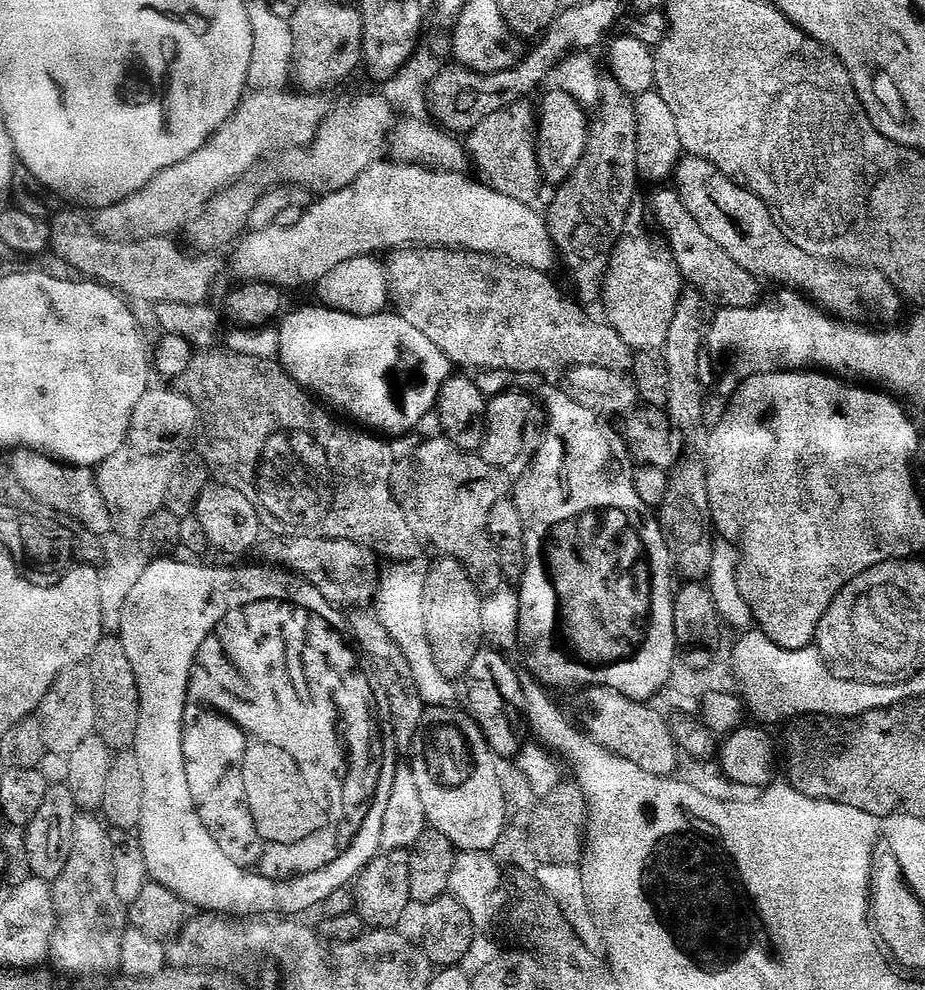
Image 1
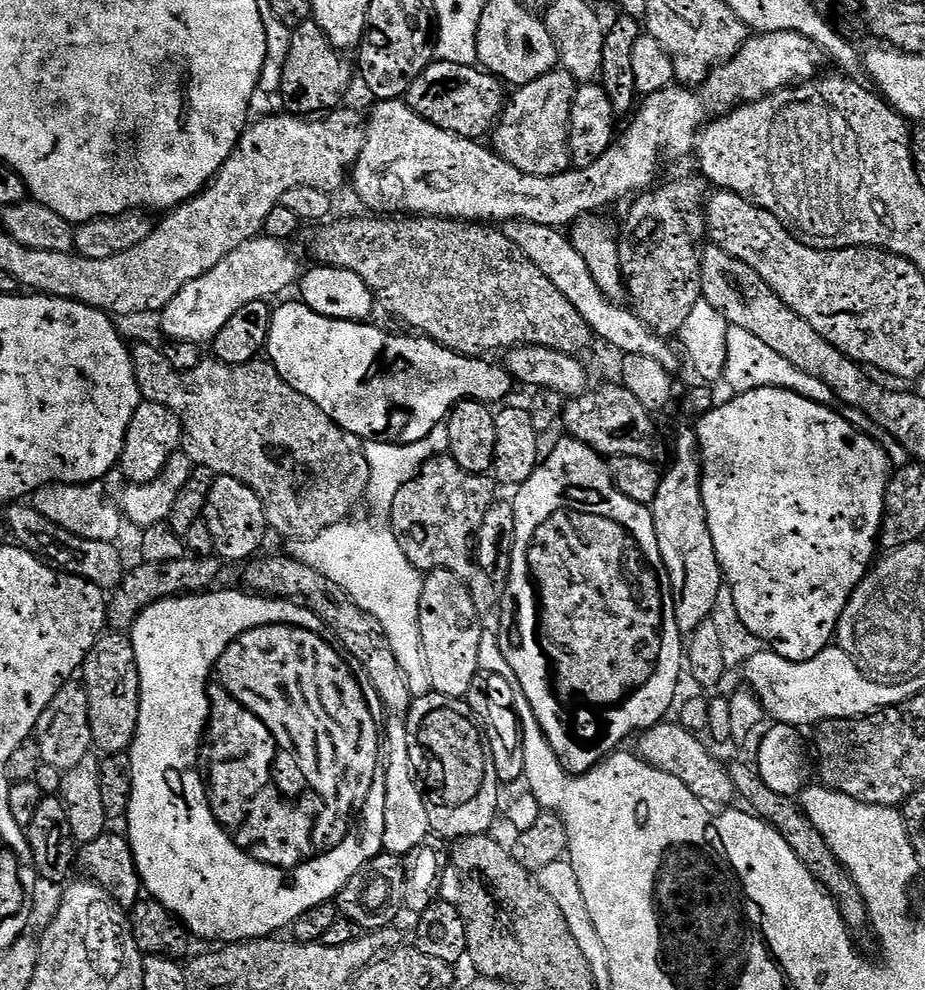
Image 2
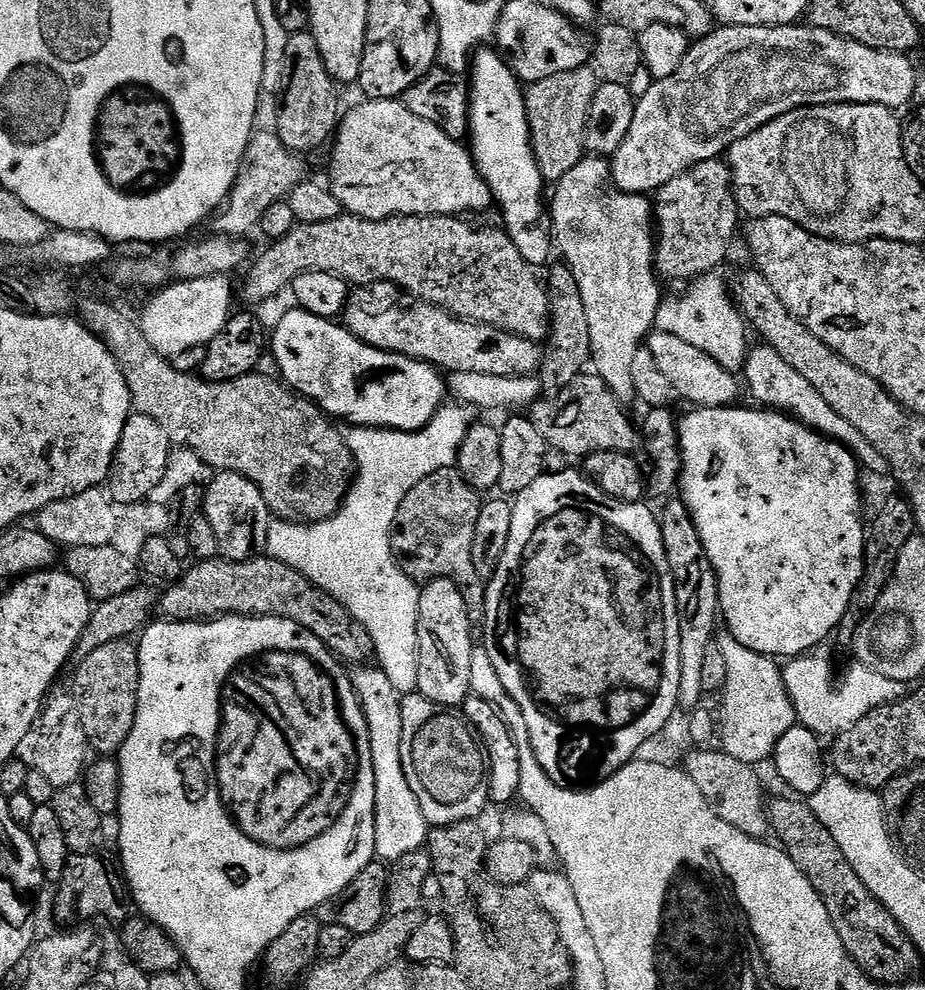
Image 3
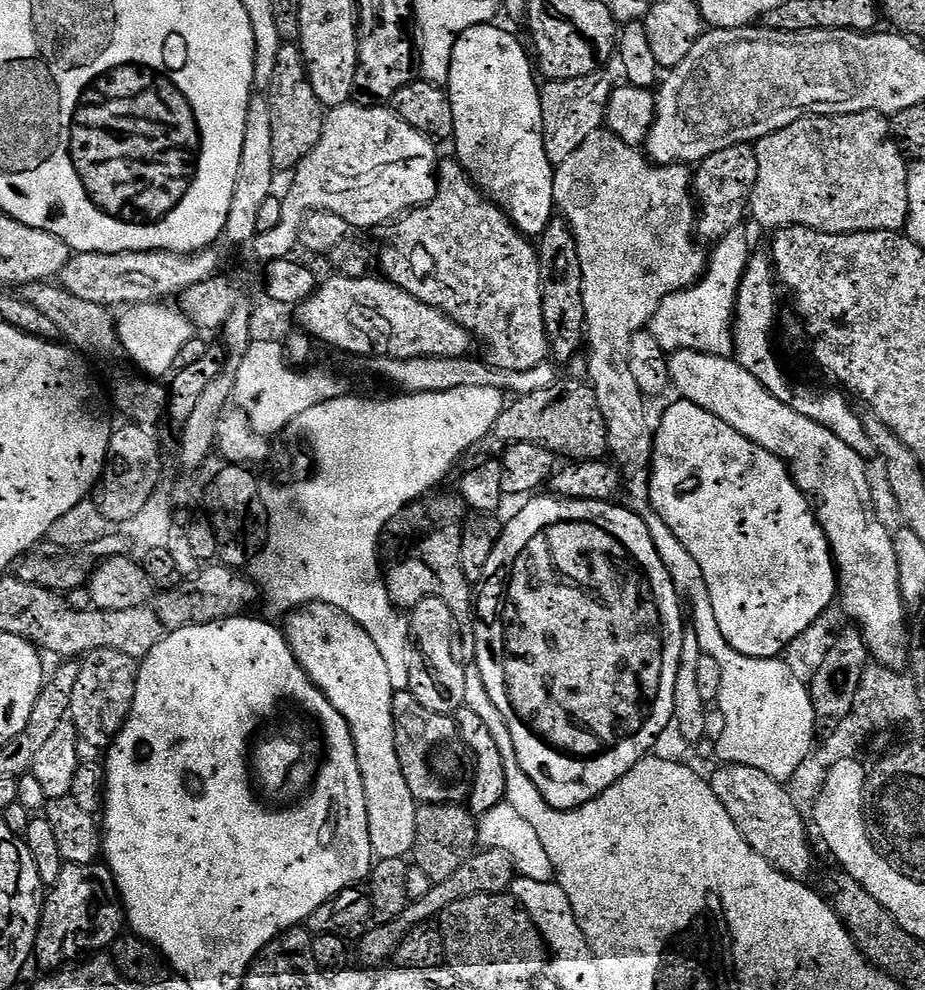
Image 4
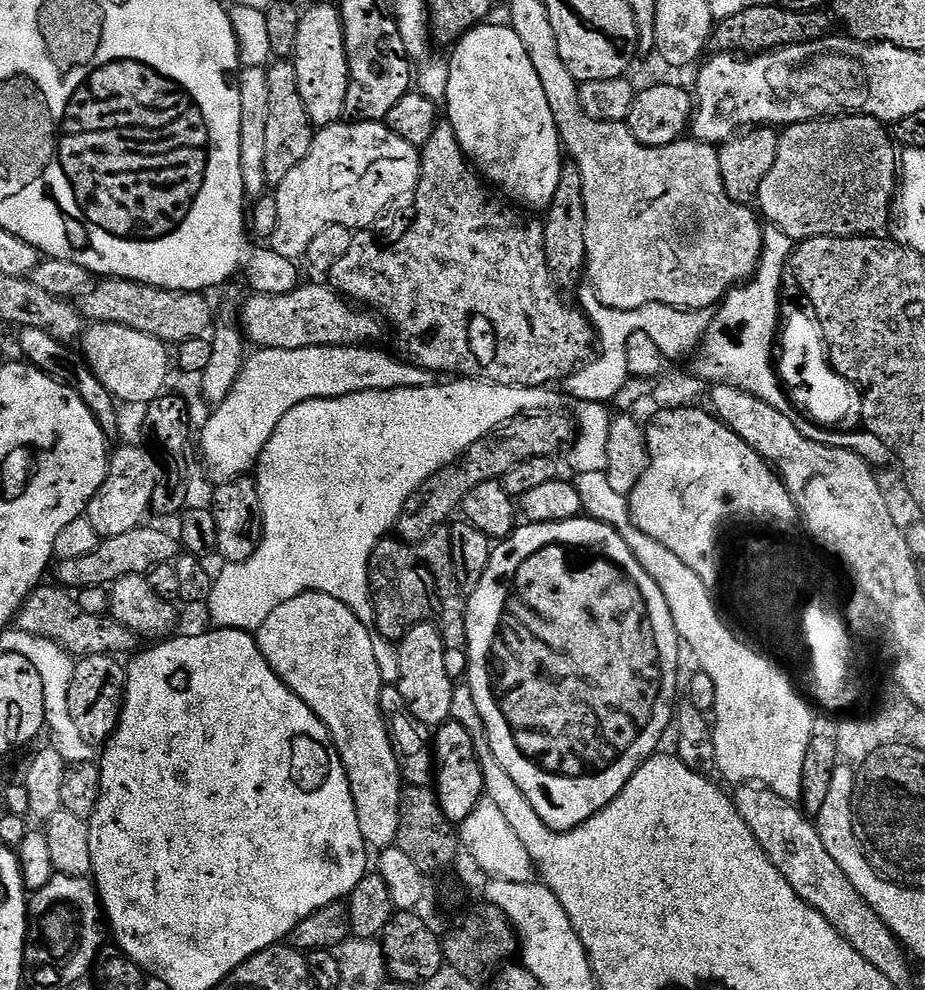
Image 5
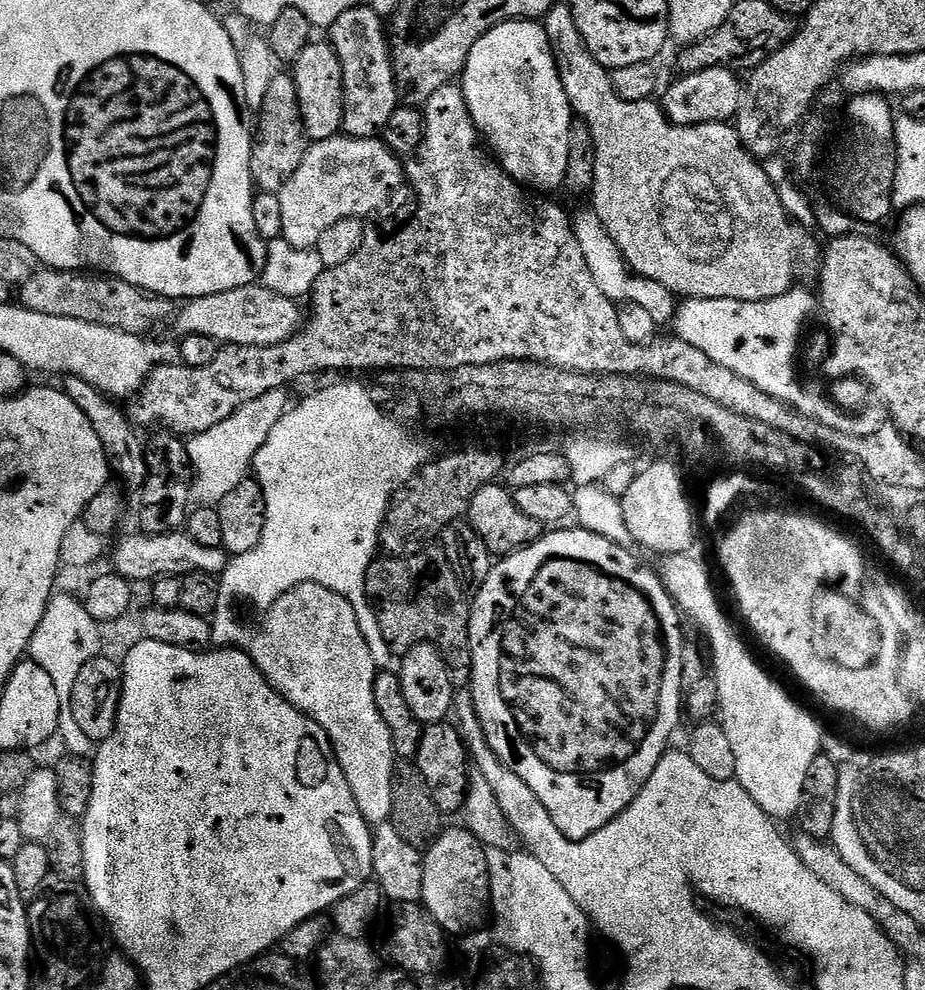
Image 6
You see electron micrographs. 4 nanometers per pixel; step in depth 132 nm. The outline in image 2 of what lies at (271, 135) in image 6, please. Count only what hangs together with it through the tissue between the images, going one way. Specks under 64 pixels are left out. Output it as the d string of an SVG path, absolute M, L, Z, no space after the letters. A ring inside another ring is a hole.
M315 22L297 24L288 41L288 53L282 70L279 99L284 99L285 113L312 118L339 109L354 80L354 68L343 60Z

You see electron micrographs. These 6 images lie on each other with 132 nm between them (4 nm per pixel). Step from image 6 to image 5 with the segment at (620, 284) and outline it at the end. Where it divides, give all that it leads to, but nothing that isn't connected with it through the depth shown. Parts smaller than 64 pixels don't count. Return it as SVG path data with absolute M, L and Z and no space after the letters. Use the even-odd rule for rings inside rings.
M647 304L641 308L635 308L632 312L623 313L624 328L597 329L598 351L588 361L585 361L575 372L571 372L563 381L563 391L574 398L575 401L594 401L609 403L616 397L630 380L631 374L628 368L628 340L633 331L646 331L658 344L658 349L666 358L671 356L684 356L695 353L699 349L700 341L708 333L710 316L704 310L685 310L675 308L669 304Z

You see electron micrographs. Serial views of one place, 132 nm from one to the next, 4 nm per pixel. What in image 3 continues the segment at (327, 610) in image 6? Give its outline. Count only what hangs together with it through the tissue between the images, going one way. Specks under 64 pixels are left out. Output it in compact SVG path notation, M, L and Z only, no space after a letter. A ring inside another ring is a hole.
M360 666L355 669L351 687L360 699L360 707L368 723L370 746L374 758L374 790L376 791L376 854L381 861L395 862L411 852L425 847L430 825L406 782L402 768L402 699L401 693L390 686L390 678L378 666Z

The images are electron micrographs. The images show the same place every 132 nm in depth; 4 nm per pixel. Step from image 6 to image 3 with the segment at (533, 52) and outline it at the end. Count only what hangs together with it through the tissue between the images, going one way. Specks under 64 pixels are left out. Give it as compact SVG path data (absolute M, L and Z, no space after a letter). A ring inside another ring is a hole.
M484 46L472 57L470 91L468 131L476 169L488 183L498 208L500 204L500 212L504 215L503 231L508 233L514 246L518 246L518 252L526 262L541 266L551 258L552 252L554 256L554 237L551 215L546 214L546 202L544 206L546 181L540 173L536 155L532 153L525 89L499 51Z

